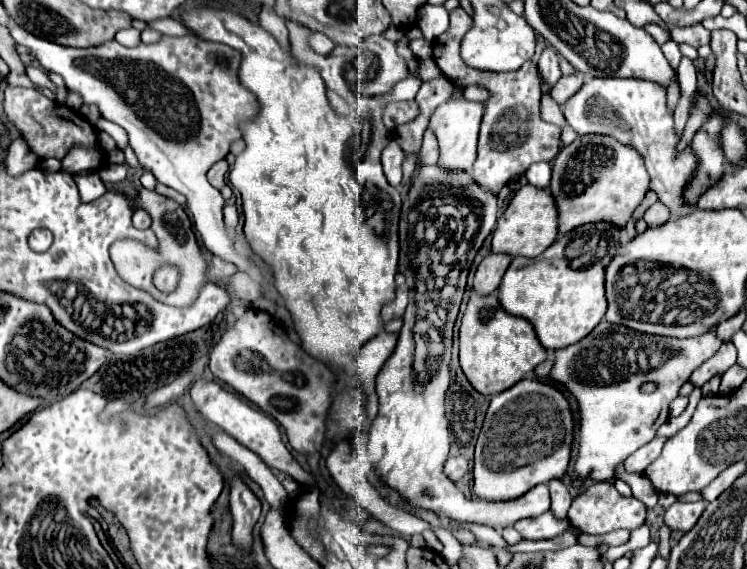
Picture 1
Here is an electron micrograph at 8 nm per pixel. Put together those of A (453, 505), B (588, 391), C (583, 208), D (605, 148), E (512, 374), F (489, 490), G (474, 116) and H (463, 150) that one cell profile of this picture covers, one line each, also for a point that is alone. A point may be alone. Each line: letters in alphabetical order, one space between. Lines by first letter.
A
B
C D
E
F
G H

